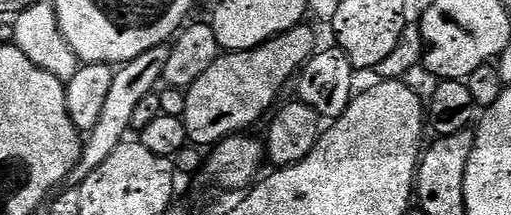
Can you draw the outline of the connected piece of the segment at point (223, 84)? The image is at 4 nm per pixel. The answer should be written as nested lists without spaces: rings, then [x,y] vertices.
[[[301,23],[258,47],[217,57],[184,95],[186,111],[182,120],[189,142],[197,147],[212,147],[226,137],[243,134],[247,125],[254,124],[272,104],[277,104],[284,84],[299,74],[317,49],[315,31],[308,23]]]

